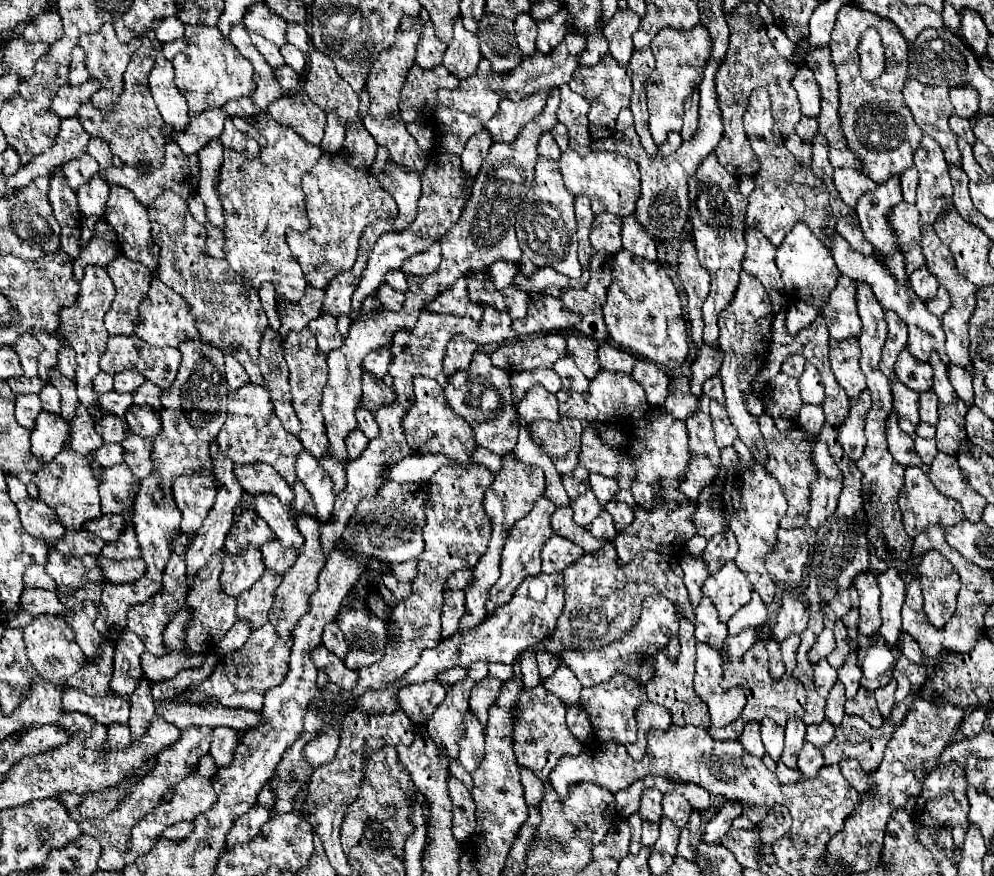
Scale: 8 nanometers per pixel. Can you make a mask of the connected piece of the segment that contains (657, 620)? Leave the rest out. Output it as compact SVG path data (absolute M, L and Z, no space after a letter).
M661 595L645 597L641 617L639 617L637 625L625 637L621 637L621 639L617 639L617 641L613 641L601 649L563 649L561 659L573 671L573 675L581 681L581 685L585 685L585 687L609 681L609 677L613 677L617 671L625 671L633 679L637 679L639 683L645 685L649 679L655 677L653 661L655 661L657 653L667 647L667 641L669 641L661 633L661 627L669 627L673 633L677 633L677 629L679 629L671 601L661 597Z

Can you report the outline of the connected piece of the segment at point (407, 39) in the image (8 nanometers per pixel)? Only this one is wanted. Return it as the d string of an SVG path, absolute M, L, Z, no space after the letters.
M419 17L401 19L401 33L397 35L395 43L389 49L381 51L377 55L377 59L371 63L369 77L367 77L367 91L371 97L371 107L369 107L369 113L365 115L365 129L373 135L373 139L379 145L385 145L389 149L389 155L395 163L399 163L411 171L417 171L417 173L423 173L423 169L427 165L427 155L419 149L415 139L407 133L405 121L399 115L399 97L401 97L401 89L405 85L407 71L413 65L415 45L419 41L421 31L423 31L423 23Z

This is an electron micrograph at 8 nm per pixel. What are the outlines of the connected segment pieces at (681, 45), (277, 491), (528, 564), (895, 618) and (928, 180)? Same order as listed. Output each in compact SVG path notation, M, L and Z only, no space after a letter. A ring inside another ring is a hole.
M699 23L691 31L661 29L653 43L651 51L655 55L655 69L647 77L647 107L649 107L649 131L657 145L667 139L669 131L681 131L683 127L683 99L693 93L693 87L701 83L703 67L707 65L711 53L711 37L707 29Z
M235 465L235 475L247 493L273 493L289 509L289 501L293 501L293 491L271 465Z
M541 495L537 499L537 503L533 505L533 509L521 519L521 521L515 521L513 529L509 531L509 537L505 541L505 547L503 547L503 553L501 553L501 577L499 581L491 587L489 591L489 597L487 597L487 603L485 603L485 609L487 609L487 615L493 613L493 609L497 609L497 605L507 605L515 593L515 589L519 587L519 583L527 577L527 575L539 575L541 573L541 559L539 559L539 551L541 547L545 545L545 541L551 537L551 515L553 515L553 509L555 503L549 501L545 495Z
M893 565L885 573L877 575L877 583L881 589L881 619L883 619L879 635L889 645L895 645L901 635L901 607L905 601L905 583Z
M923 135L919 149L913 155L915 169L919 171L917 207L921 223L935 223L945 211L953 209L953 187L949 179L949 163L941 153L941 145L933 137Z

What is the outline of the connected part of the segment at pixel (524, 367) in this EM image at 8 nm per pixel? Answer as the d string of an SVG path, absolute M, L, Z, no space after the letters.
M541 335L531 341L515 341L499 347L491 361L507 373L533 371L537 367L553 367L553 363L565 357L565 335Z

